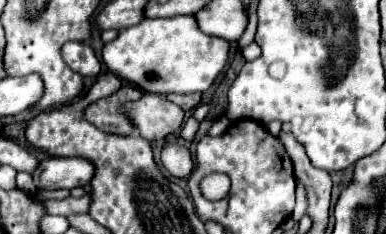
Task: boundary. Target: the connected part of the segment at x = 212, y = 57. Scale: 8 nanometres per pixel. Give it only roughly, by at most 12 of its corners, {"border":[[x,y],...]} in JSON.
{"border":[[194,16],[146,18],[104,46],[150,94],[206,92],[230,44]]}

